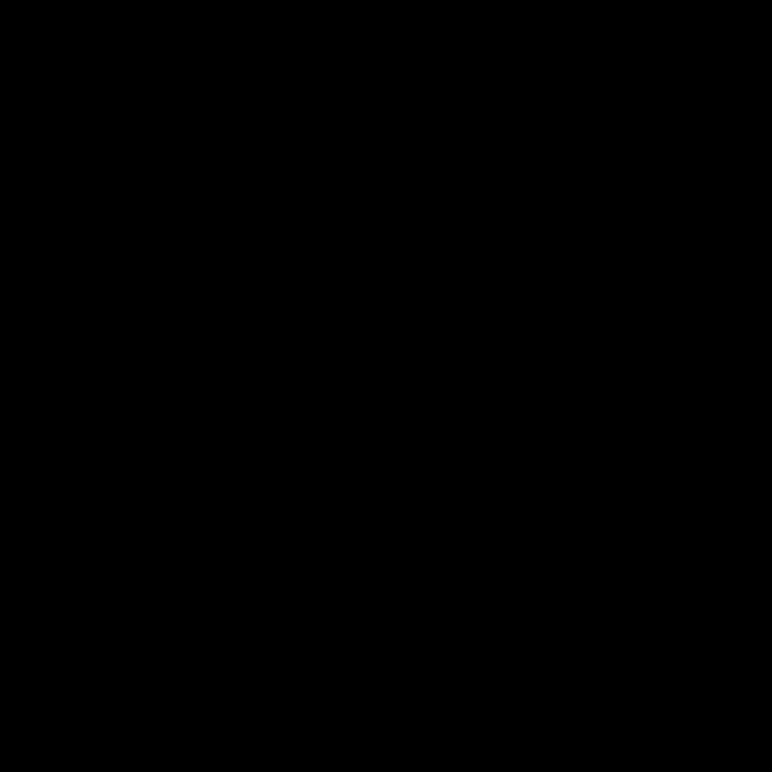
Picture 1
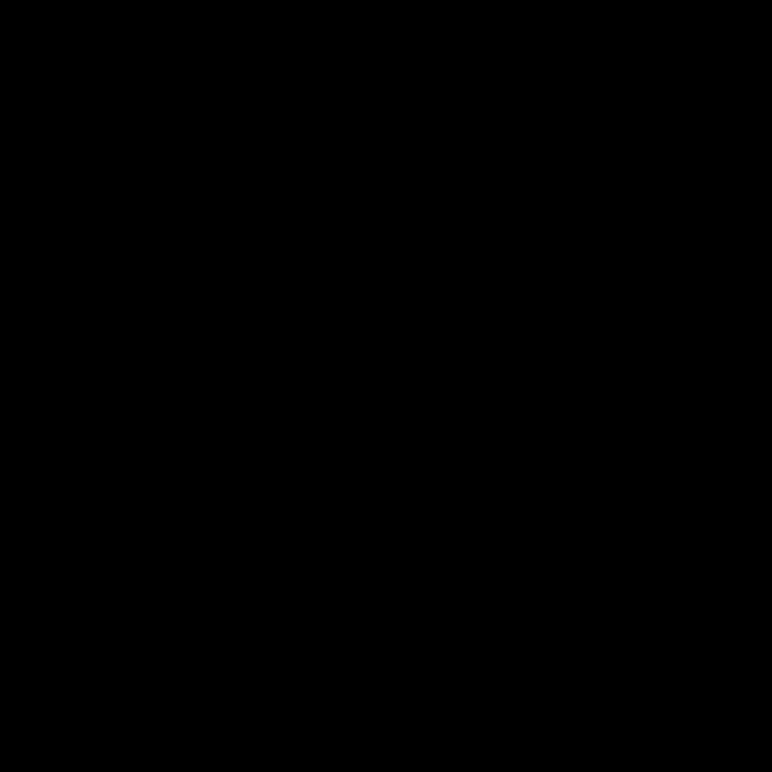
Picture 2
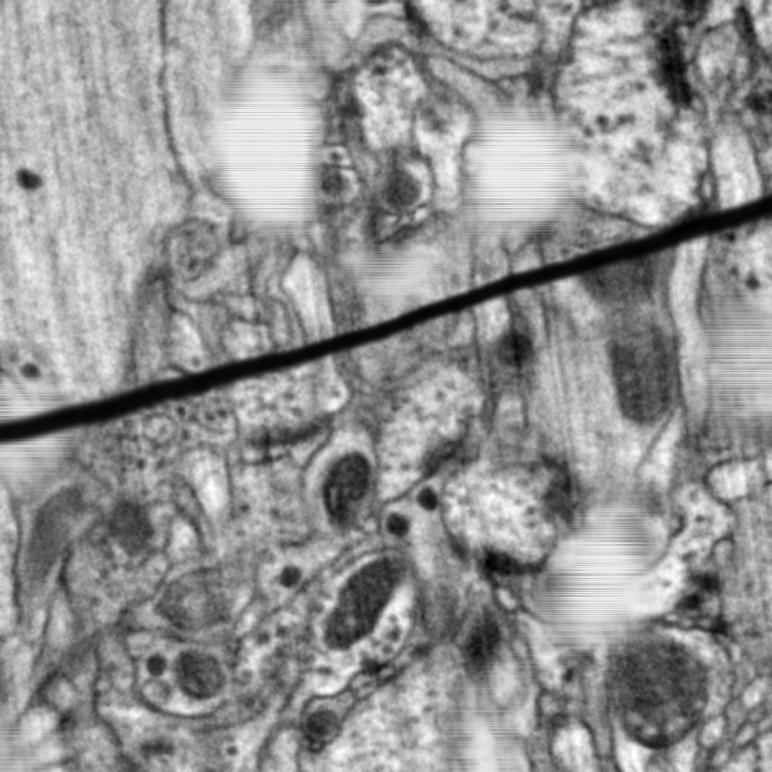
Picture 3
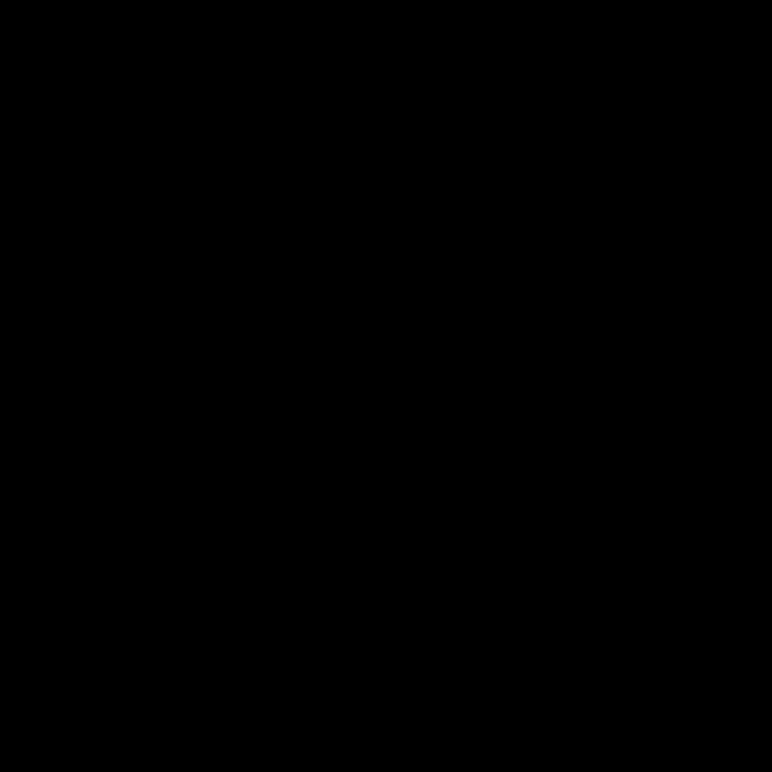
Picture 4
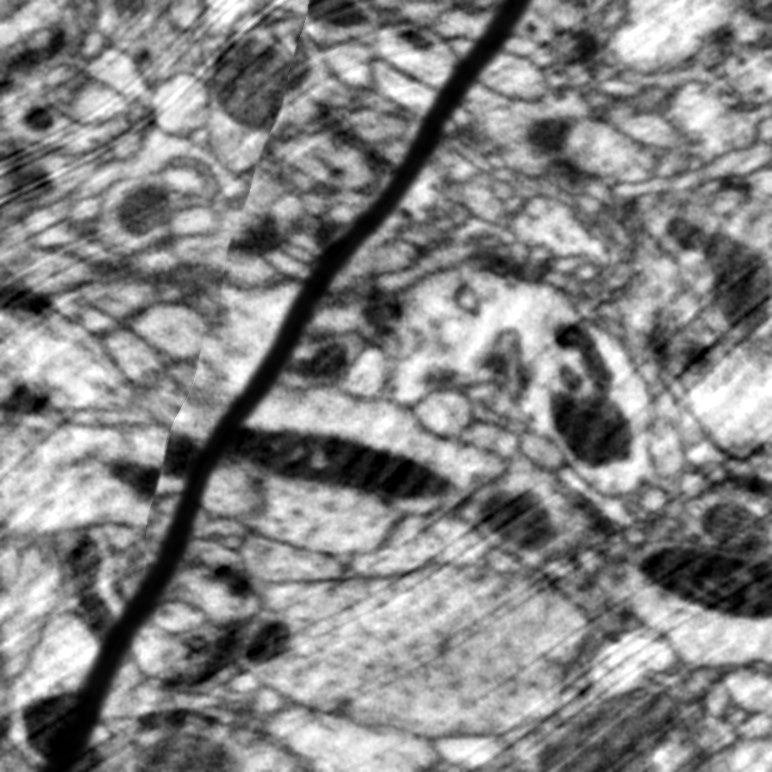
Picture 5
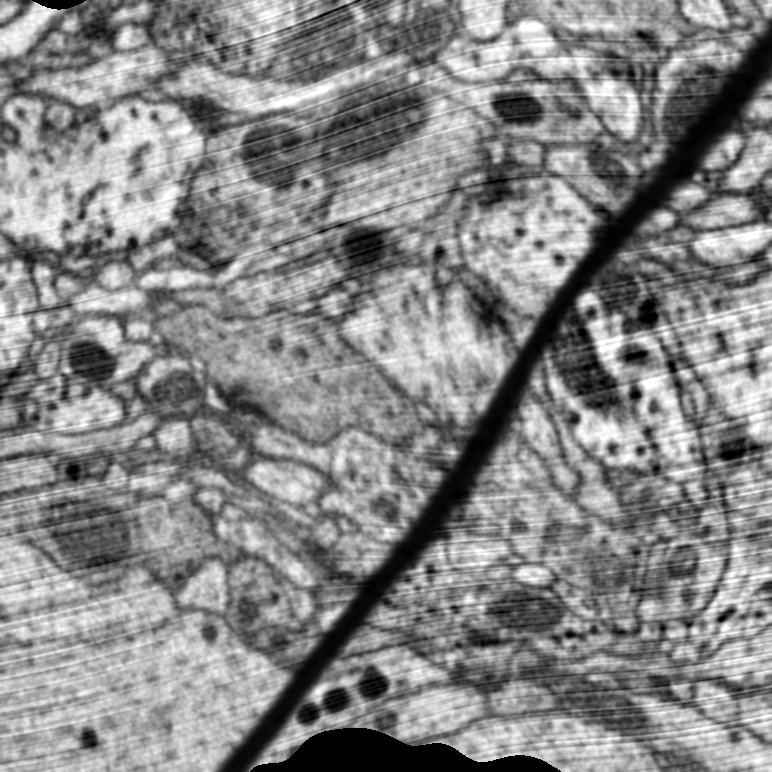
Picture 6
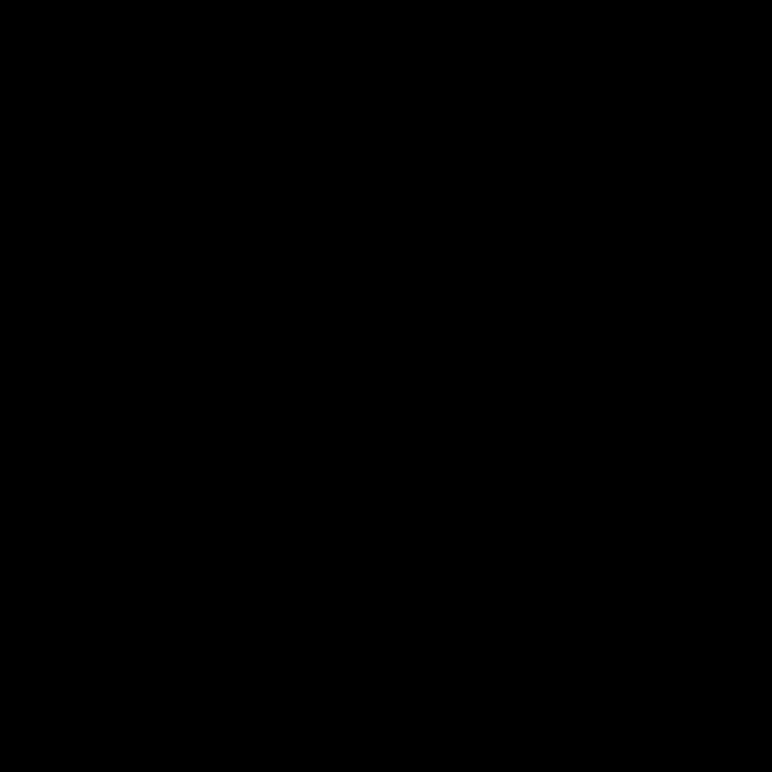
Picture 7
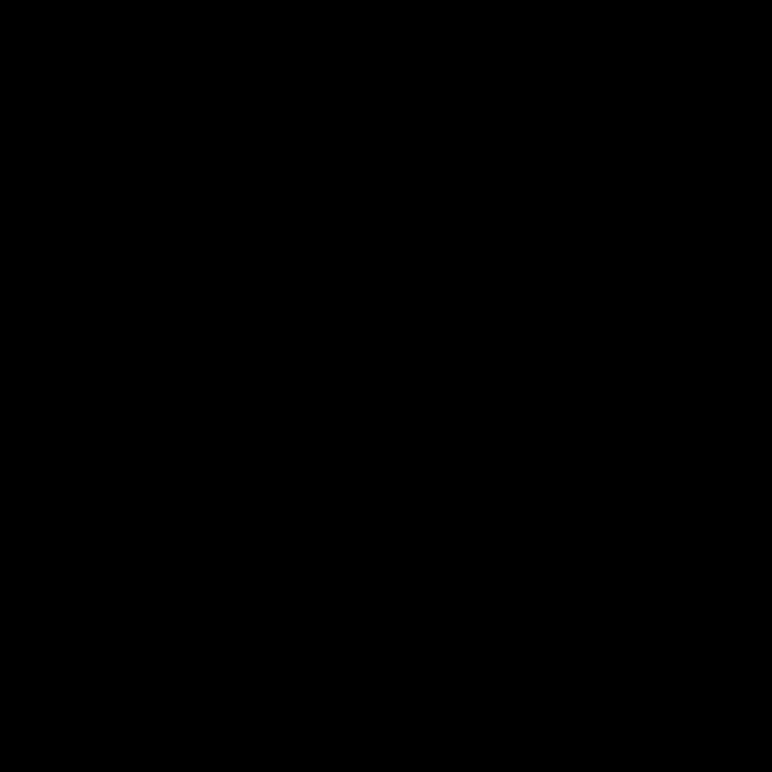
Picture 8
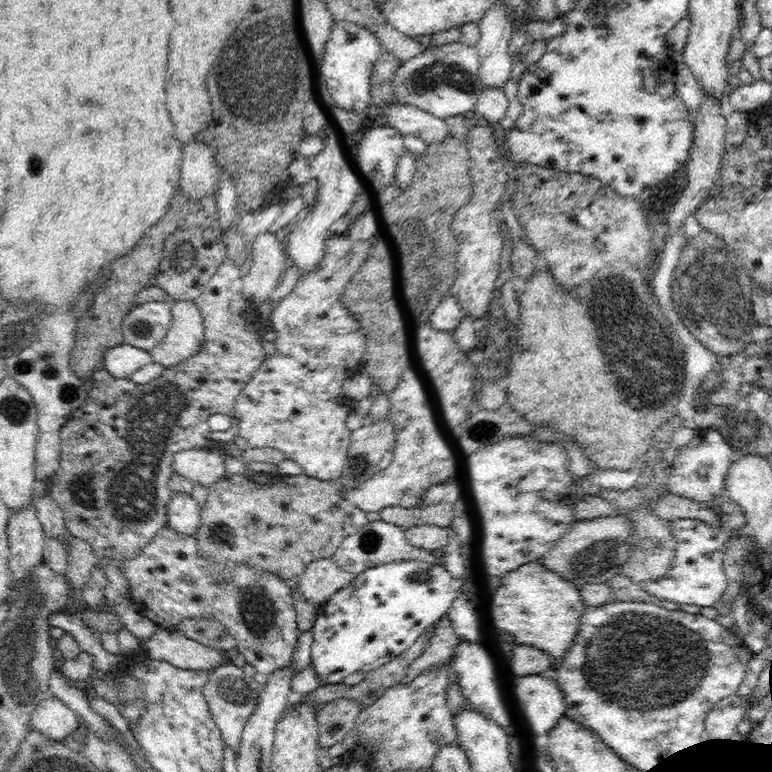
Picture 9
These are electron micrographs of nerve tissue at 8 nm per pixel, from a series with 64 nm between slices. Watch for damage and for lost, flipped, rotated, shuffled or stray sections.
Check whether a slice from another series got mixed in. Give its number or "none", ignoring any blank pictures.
5

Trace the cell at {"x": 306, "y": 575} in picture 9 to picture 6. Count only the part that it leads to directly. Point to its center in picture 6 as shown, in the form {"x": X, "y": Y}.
{"x": 596, "y": 499}

